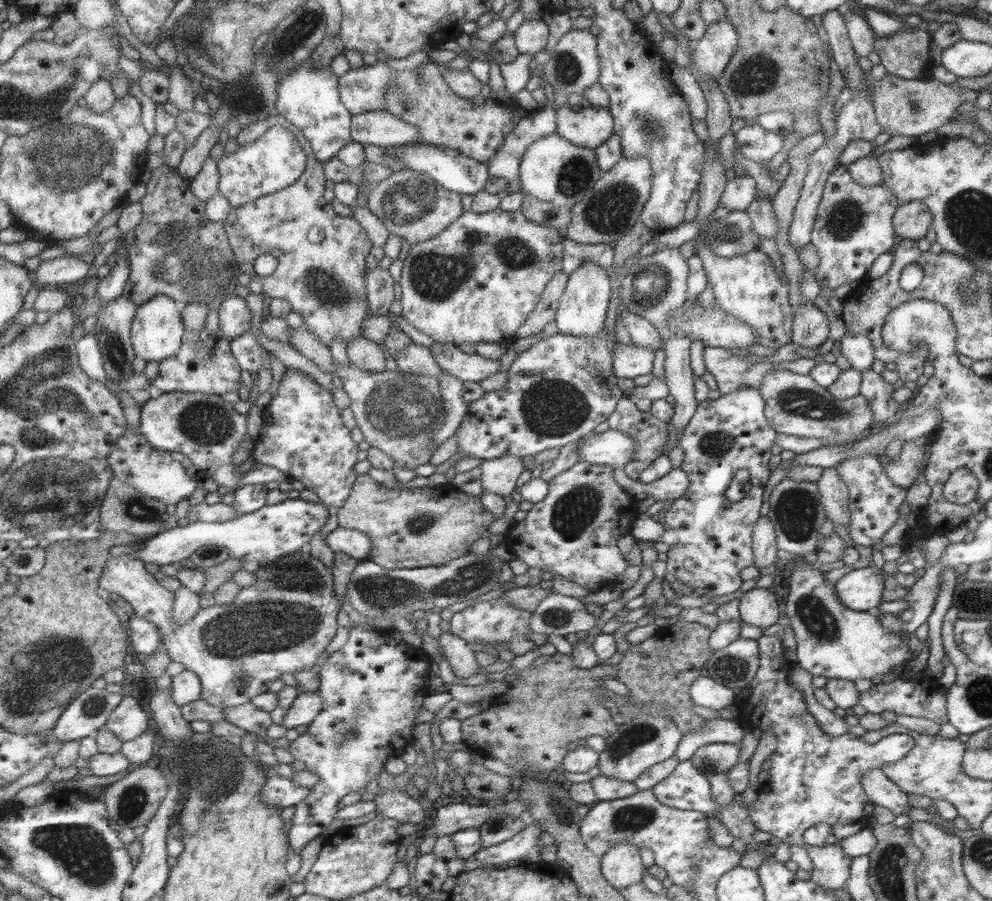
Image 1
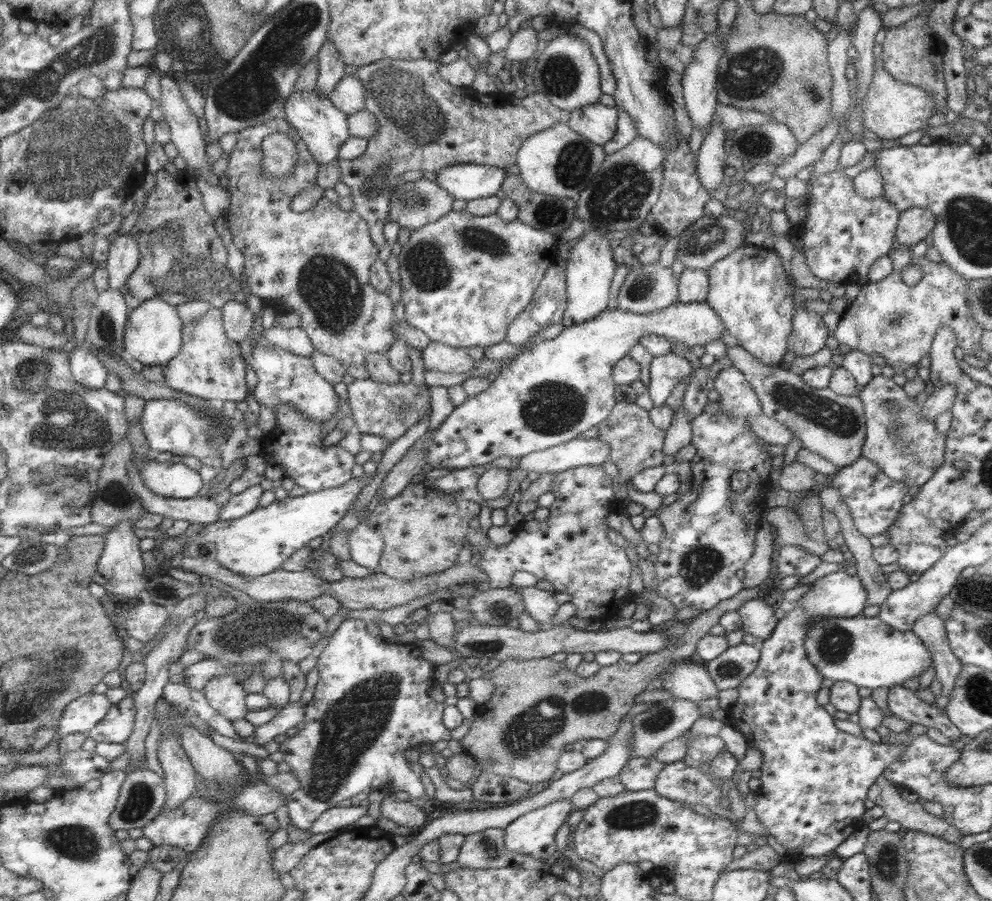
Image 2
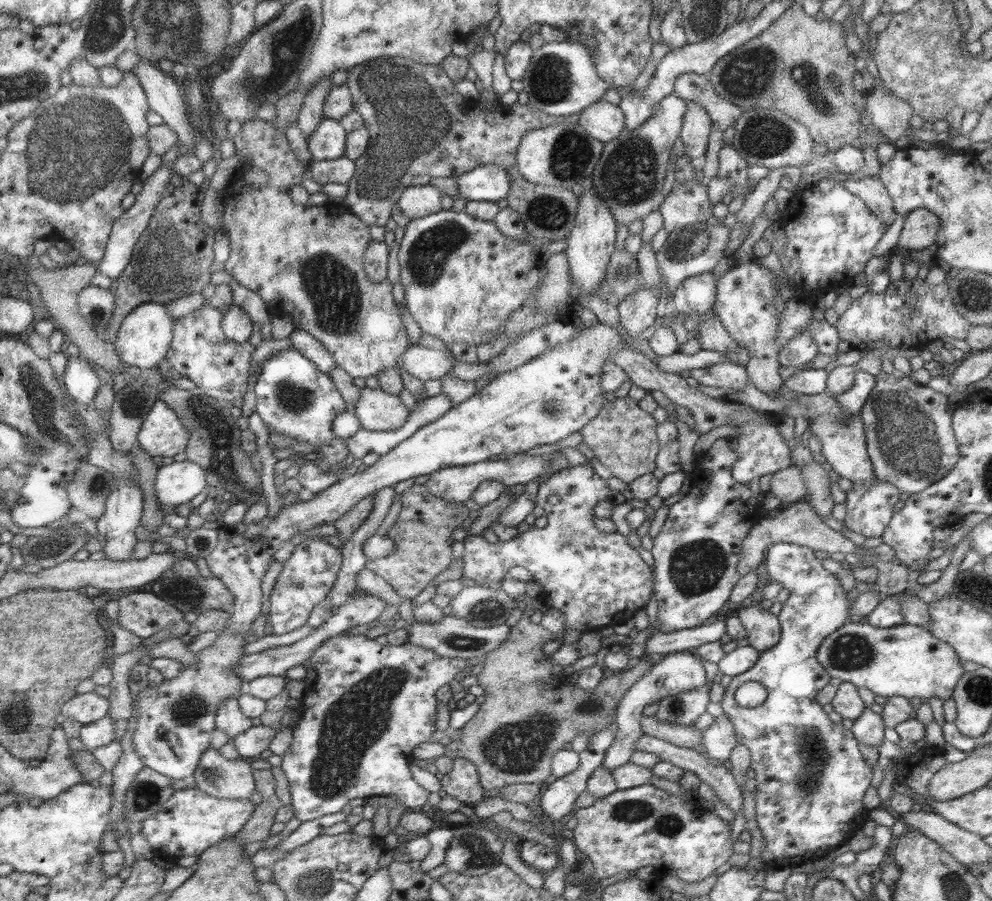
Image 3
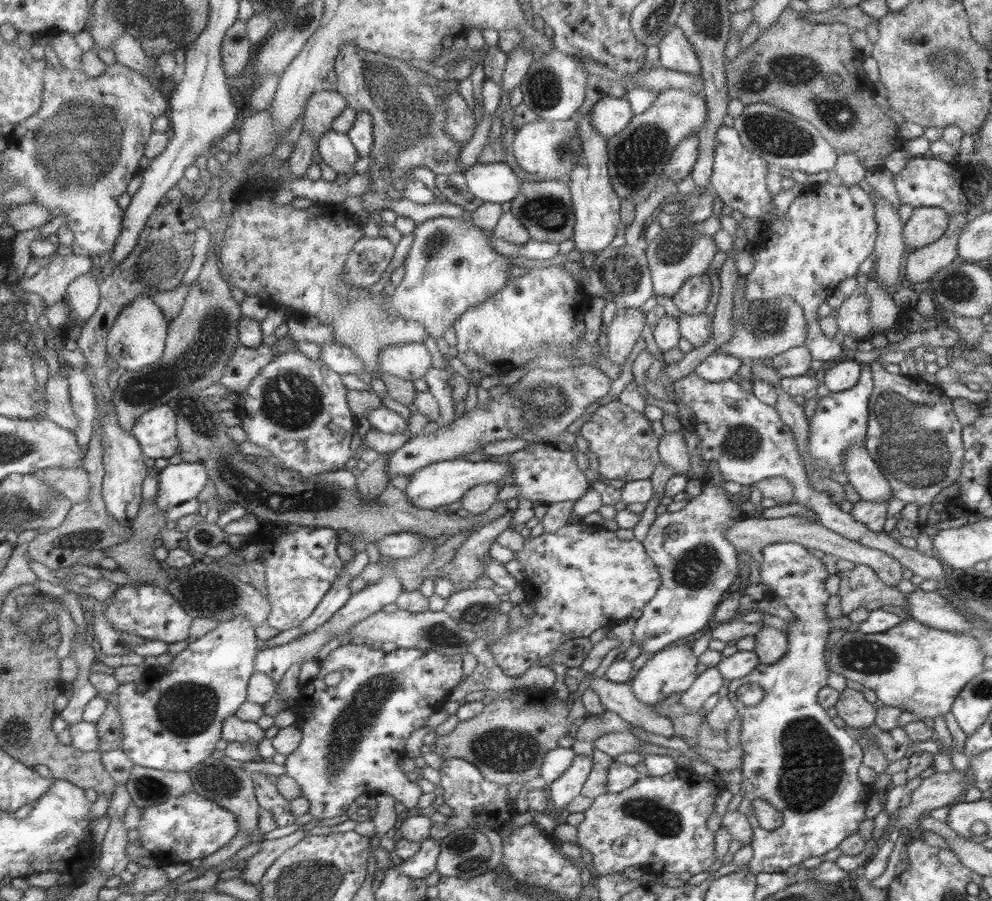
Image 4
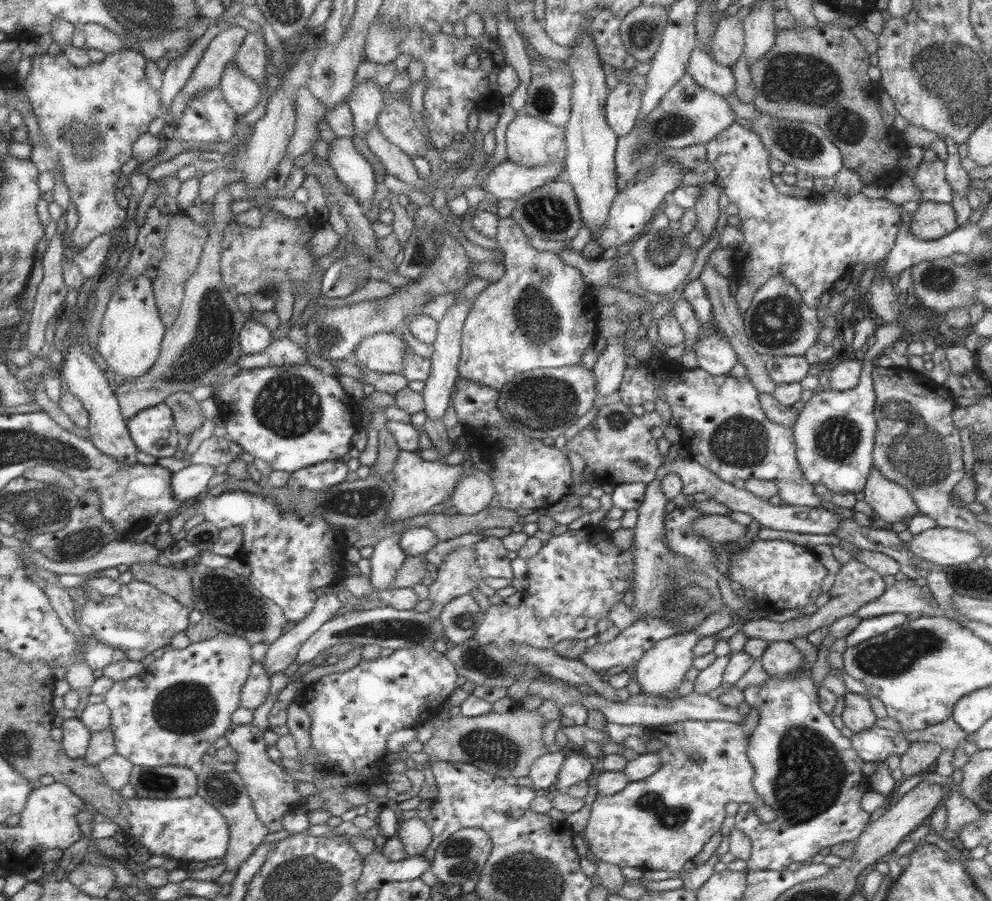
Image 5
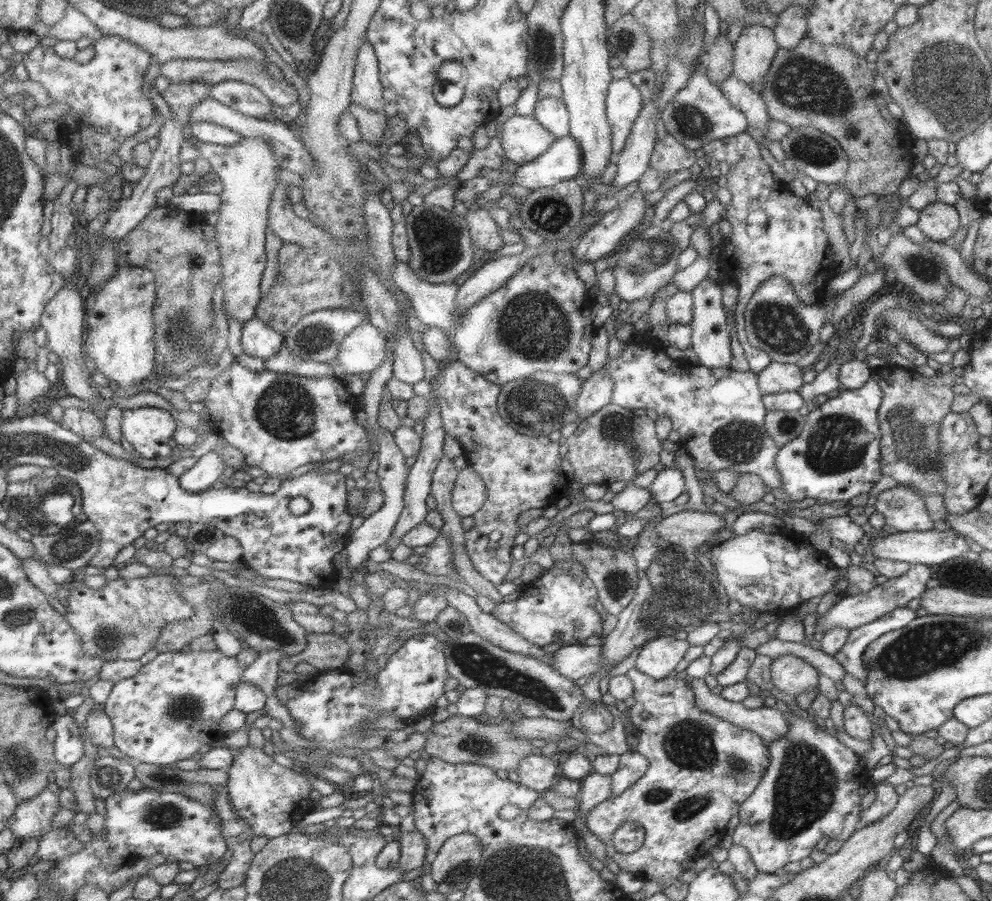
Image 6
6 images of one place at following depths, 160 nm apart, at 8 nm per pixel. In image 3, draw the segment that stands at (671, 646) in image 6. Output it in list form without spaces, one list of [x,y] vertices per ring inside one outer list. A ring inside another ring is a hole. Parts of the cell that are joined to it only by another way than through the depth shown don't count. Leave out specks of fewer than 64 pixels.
[[[692,651],[671,652],[660,656],[654,665],[646,671],[637,682],[625,692],[619,701],[614,712],[614,723],[616,724],[613,733],[613,742],[607,748],[605,756],[601,762],[601,767],[613,771],[616,767],[622,766],[629,761],[629,756],[636,752],[635,741],[644,733],[641,726],[641,710],[652,702],[659,702],[667,696],[687,692],[689,690],[699,690],[705,682],[705,671],[703,670],[702,659],[694,655]]]

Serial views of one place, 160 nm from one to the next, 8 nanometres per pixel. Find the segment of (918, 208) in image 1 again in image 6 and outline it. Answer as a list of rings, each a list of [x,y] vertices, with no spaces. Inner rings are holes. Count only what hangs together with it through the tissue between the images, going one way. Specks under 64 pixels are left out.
[[[935,201],[919,211],[916,225],[929,240],[940,242],[953,236],[960,220],[954,205]]]

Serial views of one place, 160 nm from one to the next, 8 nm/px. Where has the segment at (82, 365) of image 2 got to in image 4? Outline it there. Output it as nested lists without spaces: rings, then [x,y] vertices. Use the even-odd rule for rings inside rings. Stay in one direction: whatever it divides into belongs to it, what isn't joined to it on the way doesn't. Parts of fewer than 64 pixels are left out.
[[[71,368],[65,375],[68,382],[68,396],[71,410],[77,416],[75,437],[82,448],[86,448],[91,438],[92,424],[96,416],[90,376],[81,369]]]

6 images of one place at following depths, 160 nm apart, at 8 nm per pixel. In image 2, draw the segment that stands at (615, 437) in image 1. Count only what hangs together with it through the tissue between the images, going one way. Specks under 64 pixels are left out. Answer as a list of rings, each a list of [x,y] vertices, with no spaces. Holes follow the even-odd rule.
[[[575,437],[517,458],[515,469],[557,474],[577,466],[601,465],[608,460],[608,454],[610,450],[605,441]]]

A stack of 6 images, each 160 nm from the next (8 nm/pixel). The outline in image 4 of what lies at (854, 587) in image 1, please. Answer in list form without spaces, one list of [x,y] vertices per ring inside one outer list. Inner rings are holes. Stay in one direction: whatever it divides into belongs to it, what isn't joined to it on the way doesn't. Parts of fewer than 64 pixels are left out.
[[[777,542],[762,549],[760,564],[761,584],[769,588],[769,593],[783,600],[793,620],[787,623],[786,653],[771,664],[757,663],[746,675],[730,680],[726,697],[734,702],[736,714],[740,716],[739,745],[742,756],[742,782],[739,794],[741,802],[738,812],[743,814],[752,829],[749,842],[752,857],[748,871],[754,875],[760,872],[782,873],[789,866],[799,864],[811,856],[823,856],[833,850],[850,834],[858,832],[859,824],[865,819],[865,806],[870,794],[870,786],[862,784],[857,777],[857,769],[862,764],[862,748],[851,738],[845,727],[838,728],[831,721],[825,709],[817,702],[816,694],[826,685],[830,671],[825,668],[825,643],[830,632],[825,615],[825,602],[829,593],[825,589],[828,577],[825,565],[810,551],[795,542]],[[745,683],[757,683],[764,690],[763,698],[757,706],[741,705],[734,692]],[[755,799],[770,803],[782,817],[782,824],[775,830],[767,831],[758,826],[751,802]]]

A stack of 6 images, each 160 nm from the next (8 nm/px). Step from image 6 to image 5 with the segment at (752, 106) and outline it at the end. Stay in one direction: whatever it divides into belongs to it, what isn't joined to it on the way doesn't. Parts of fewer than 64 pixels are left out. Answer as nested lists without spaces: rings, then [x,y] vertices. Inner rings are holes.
[[[693,49],[687,59],[685,73],[689,75],[699,86],[711,92],[726,97],[731,93],[734,95],[734,79],[731,70],[727,66],[721,66],[713,62],[709,52],[701,49]]]

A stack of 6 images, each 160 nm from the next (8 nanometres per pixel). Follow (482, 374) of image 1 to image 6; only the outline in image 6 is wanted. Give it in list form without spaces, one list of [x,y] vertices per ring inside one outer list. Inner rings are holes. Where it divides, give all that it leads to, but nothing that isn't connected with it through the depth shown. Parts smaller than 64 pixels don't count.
[[[369,322],[357,326],[341,341],[334,365],[340,374],[373,372],[385,360],[385,338]]]

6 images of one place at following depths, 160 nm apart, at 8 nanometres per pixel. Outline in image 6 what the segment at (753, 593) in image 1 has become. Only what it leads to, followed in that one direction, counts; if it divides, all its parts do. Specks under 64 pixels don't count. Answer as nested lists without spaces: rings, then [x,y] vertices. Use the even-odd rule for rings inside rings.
[[[785,653],[772,659],[770,679],[777,690],[795,697],[817,687],[817,670],[802,658]]]

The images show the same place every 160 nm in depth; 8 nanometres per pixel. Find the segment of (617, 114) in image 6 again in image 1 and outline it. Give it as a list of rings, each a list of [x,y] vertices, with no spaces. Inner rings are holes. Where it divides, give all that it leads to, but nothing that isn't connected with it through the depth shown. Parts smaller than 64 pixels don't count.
[[[567,104],[554,109],[556,116],[556,133],[575,146],[594,149],[613,134],[612,116],[608,109],[582,104],[579,107],[569,107]]]

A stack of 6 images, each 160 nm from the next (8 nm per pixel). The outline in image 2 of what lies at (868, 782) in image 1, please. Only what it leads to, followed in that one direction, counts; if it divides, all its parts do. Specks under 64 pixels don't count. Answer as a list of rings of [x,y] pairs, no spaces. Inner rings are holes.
[[[879,776],[871,784],[866,798],[875,803],[875,806],[883,809],[885,818],[899,823],[902,831],[906,829],[918,830],[959,846],[958,838],[962,835],[961,832],[945,820],[925,812],[921,802],[916,801],[911,804],[911,802],[904,800],[895,787],[883,776]]]

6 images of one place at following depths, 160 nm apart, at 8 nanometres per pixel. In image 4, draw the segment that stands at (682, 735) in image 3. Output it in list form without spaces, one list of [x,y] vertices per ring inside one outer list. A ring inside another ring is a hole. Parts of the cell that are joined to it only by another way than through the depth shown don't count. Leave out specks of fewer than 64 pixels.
[[[595,677],[589,683],[607,711],[614,712],[629,724],[636,724],[642,730],[659,736],[671,737],[673,727],[669,718],[654,713],[646,704],[639,702],[628,681],[616,683],[602,677]]]

